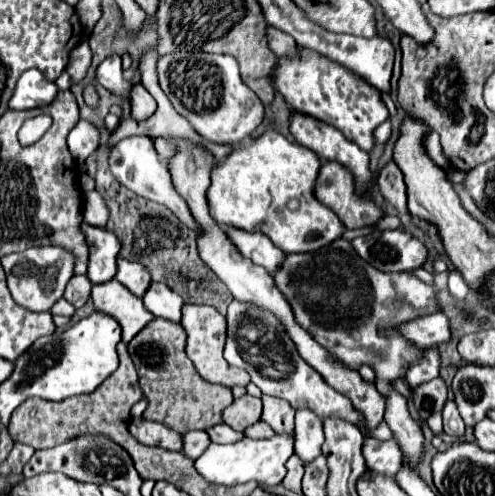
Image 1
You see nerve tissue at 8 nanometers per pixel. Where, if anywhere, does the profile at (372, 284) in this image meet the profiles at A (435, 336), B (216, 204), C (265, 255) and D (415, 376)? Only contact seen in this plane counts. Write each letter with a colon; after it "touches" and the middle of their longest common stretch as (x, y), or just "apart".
A: touches (409, 321)
B: touches (313, 251)
C: touches (280, 264)
D: touches (413, 362)

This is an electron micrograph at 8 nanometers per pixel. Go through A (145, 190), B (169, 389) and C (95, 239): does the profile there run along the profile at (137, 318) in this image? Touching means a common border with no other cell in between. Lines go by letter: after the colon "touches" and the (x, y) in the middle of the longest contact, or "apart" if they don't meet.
A: apart
B: touches (140, 330)
C: touches (104, 282)

